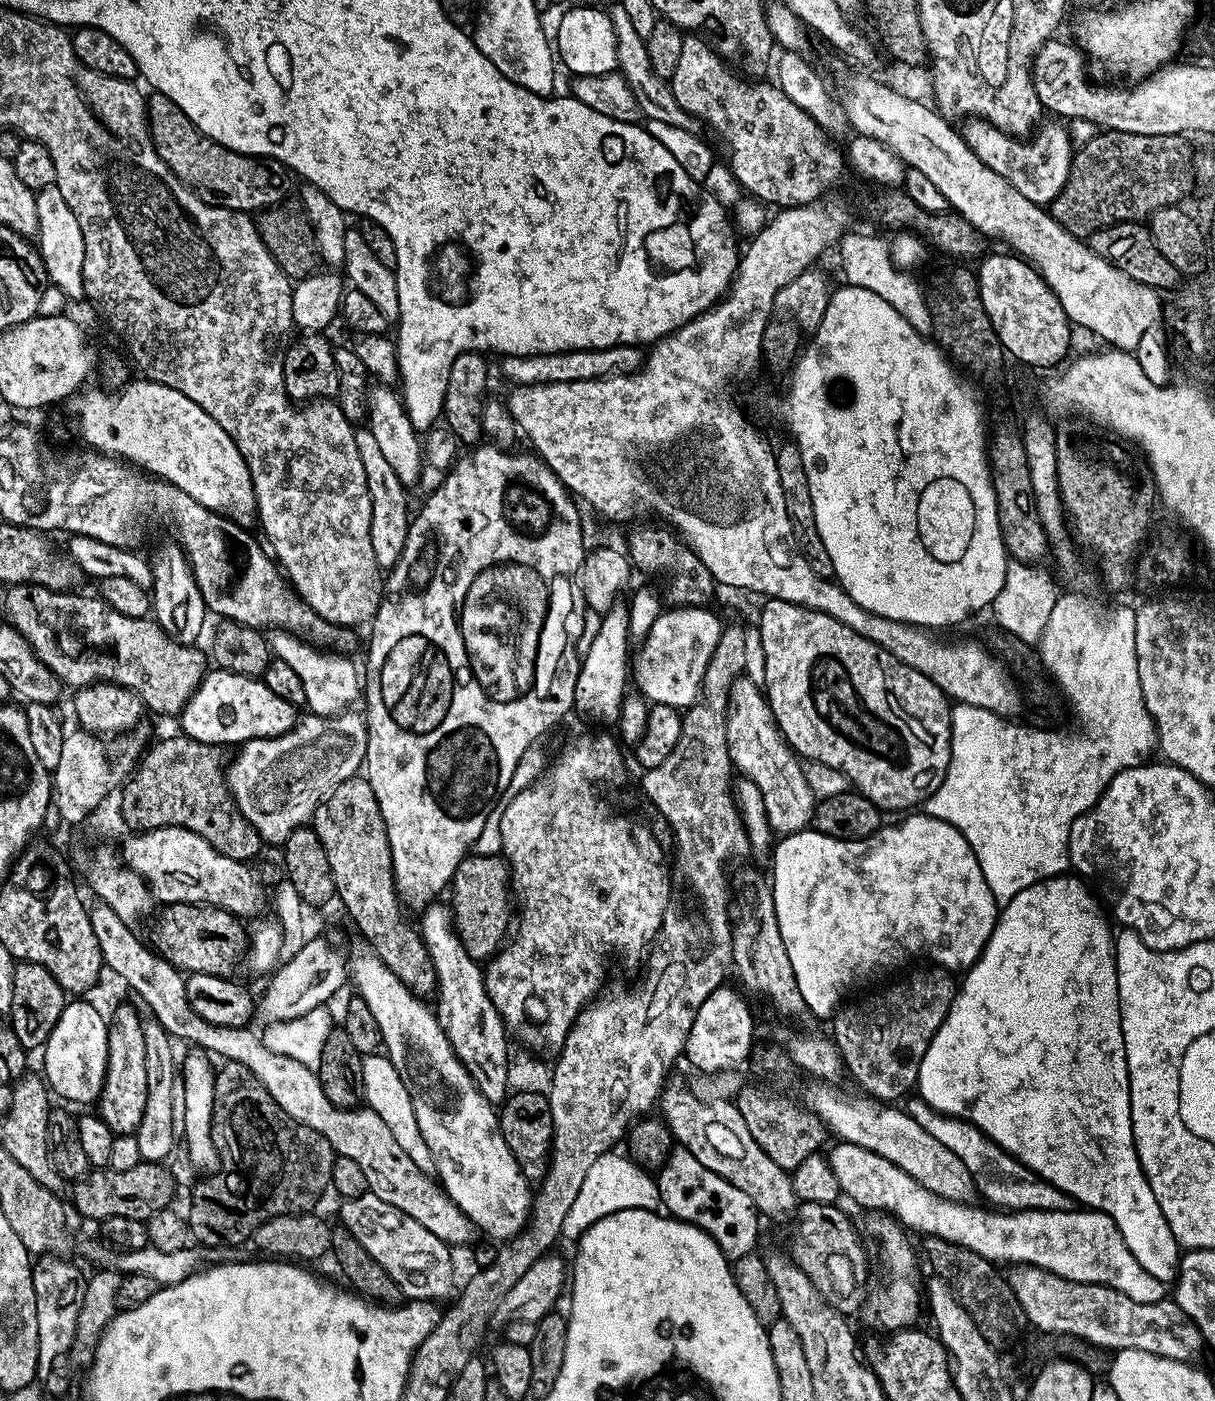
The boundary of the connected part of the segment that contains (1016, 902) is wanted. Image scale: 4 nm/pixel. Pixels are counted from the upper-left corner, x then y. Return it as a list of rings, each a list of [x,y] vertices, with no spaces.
[[[1075,874],[1050,876],[1046,880],[1039,880],[1036,884],[1026,886],[1026,890],[1014,894],[1014,898],[1010,898],[1010,902],[999,909],[996,925],[986,942],[984,953],[978,957],[971,968],[967,969],[965,976],[968,977],[965,978],[964,984],[962,980],[959,985],[948,1017],[934,1034],[922,1058],[920,1073],[916,1079],[918,1096],[935,1112],[956,1116],[960,1120],[967,1120],[969,1124],[973,1124],[1003,1152],[1007,1152],[1019,1164],[1027,1166],[1035,1176],[1040,1176],[1047,1184],[1052,1184],[1058,1190],[1071,1196],[1077,1205],[1109,1216],[1114,1226],[1118,1226],[1118,1234],[1122,1234],[1122,1242],[1126,1242],[1126,1250],[1134,1254],[1138,1266],[1142,1266],[1146,1274],[1158,1278],[1158,1282],[1172,1286],[1175,1285],[1176,1277],[1180,1274],[1182,1249],[1170,1230],[1170,1222],[1166,1222],[1166,1214],[1162,1214],[1162,1206],[1158,1206],[1158,1198],[1154,1198],[1154,1190],[1150,1190],[1150,1182],[1142,1170],[1136,1153],[1132,1129],[1132,1107],[1130,1106],[1130,1078],[1126,1062],[1126,1046],[1122,1038],[1122,1018],[1118,998],[1114,928],[1106,912],[1106,917],[1104,917],[1104,912],[1100,909],[1101,901],[1097,893],[1084,884],[1087,883]]]

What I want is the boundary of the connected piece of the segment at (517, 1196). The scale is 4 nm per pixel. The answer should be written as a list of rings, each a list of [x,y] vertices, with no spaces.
[[[375,954],[367,955],[351,957],[350,984],[356,987],[353,988],[355,995],[364,999],[366,1006],[370,1006],[370,1014],[374,1014],[378,1021],[388,1061],[394,1070],[398,1070],[398,1078],[402,1078],[410,1094],[414,1118],[418,1118],[418,1130],[422,1130],[422,1138],[426,1138],[426,1146],[430,1146],[440,1187],[470,1217],[477,1229],[483,1235],[484,1232],[488,1235],[485,1237],[503,1242],[520,1235],[528,1222],[533,1193],[530,1191],[530,1182],[520,1173],[514,1154],[510,1154],[510,1146],[506,1146],[506,1138],[502,1138],[497,1109],[481,1094],[466,1066],[462,1066],[458,1054],[454,1054],[435,1011],[429,1005],[427,1008],[424,1005],[427,1003],[415,996]]]

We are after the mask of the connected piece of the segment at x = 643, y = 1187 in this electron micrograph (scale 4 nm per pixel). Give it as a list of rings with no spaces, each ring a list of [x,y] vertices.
[[[615,1150],[601,1154],[598,1162],[594,1162],[594,1166],[590,1166],[590,1170],[586,1170],[582,1190],[578,1190],[578,1198],[574,1198],[574,1206],[570,1206],[570,1210],[566,1214],[563,1239],[572,1240],[571,1242],[579,1241],[581,1234],[590,1226],[594,1226],[594,1222],[598,1222],[618,1210],[655,1209],[661,1203],[660,1194],[657,1181],[652,1176],[651,1178],[648,1176],[651,1175],[627,1155],[619,1156]]]

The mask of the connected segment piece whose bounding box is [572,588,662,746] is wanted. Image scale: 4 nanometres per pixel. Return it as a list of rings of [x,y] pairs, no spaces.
[[[642,588],[635,592],[630,610],[623,602],[612,604],[611,609],[603,613],[600,619],[598,632],[593,642],[583,651],[584,658],[580,668],[576,670],[576,680],[572,685],[574,692],[573,709],[575,715],[596,724],[610,724],[620,718],[619,739],[628,746],[634,746],[645,732],[646,718],[648,717],[647,703],[638,696],[628,699],[624,703],[626,682],[630,680],[630,648],[628,652],[628,630],[636,640],[642,640],[650,627],[660,616],[662,606],[659,597]]]

